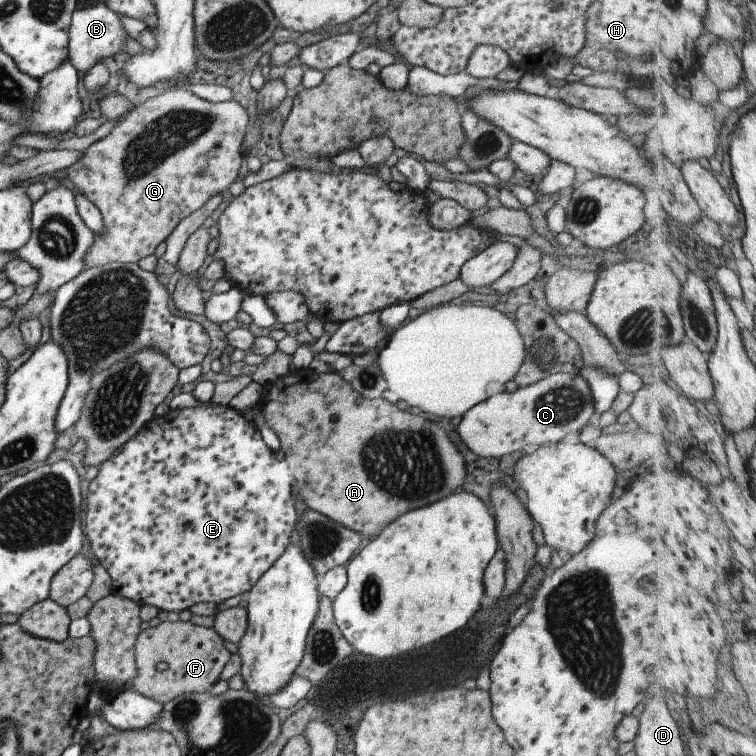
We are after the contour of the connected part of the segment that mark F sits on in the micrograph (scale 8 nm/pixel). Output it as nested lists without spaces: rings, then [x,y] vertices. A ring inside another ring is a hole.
[[[171,615],[170,619],[160,622],[153,628],[141,630],[133,646],[134,666],[136,673],[132,679],[132,692],[145,699],[165,705],[170,699],[192,693],[205,693],[220,679],[220,674],[230,658],[224,643],[211,627],[195,625],[190,621],[181,622],[181,618]],[[157,664],[165,664],[165,670],[157,670]]]

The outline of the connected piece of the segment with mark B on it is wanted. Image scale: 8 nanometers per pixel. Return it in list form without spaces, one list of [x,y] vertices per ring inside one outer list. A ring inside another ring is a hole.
[[[101,1],[86,5],[76,2],[68,27],[68,58],[77,71],[88,70],[98,61],[115,54],[123,46],[126,36],[116,14]]]

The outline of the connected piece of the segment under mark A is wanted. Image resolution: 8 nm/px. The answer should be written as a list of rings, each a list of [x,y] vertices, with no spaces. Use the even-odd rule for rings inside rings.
[[[305,368],[297,371],[289,372],[282,378],[274,382],[261,385],[259,398],[259,408],[262,410],[263,416],[267,425],[273,430],[279,439],[280,450],[284,455],[284,461],[287,463],[288,471],[293,477],[293,482],[298,494],[305,502],[306,506],[327,519],[341,524],[344,528],[354,531],[358,535],[378,536],[389,522],[397,519],[397,516],[402,516],[407,510],[419,508],[419,506],[427,506],[429,502],[437,502],[445,496],[449,497],[451,492],[459,490],[459,486],[465,482],[465,462],[461,452],[457,450],[457,446],[449,440],[447,432],[431,422],[429,417],[419,414],[409,414],[408,410],[399,410],[396,404],[379,399],[367,399],[360,396],[347,382],[344,382],[341,374],[338,372],[327,372],[325,374],[316,374],[313,370]]]

